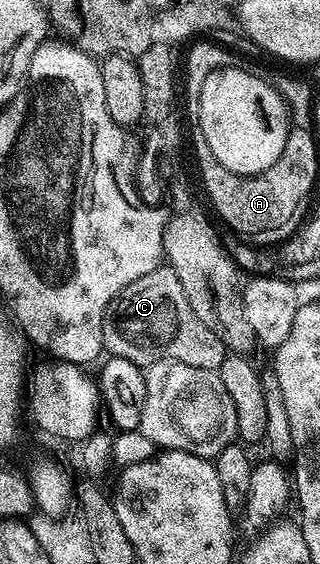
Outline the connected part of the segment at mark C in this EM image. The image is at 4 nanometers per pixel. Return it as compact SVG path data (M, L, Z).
M168 266L143 274L143 278L131 282L109 303L101 327L101 342L109 356L127 358L127 362L135 362L142 370L155 362L174 360L216 372L227 355L221 339L195 318L195 310L191 310L175 270Z

